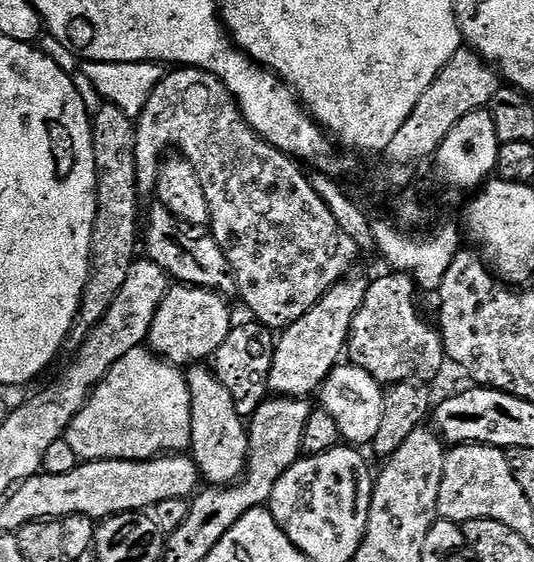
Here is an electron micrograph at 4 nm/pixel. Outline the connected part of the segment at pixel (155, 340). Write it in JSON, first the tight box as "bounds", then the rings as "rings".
{"bounds":[149,286,233,366],"rings":[[[194,286],[168,287],[165,298],[157,310],[157,318],[153,318],[153,326],[149,337],[149,347],[156,356],[176,366],[191,366],[214,357],[217,346],[225,342],[231,333],[233,319],[231,308],[227,305],[228,297],[218,292],[210,292],[208,288]]]}

